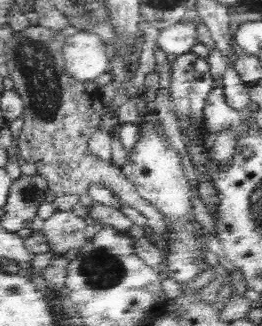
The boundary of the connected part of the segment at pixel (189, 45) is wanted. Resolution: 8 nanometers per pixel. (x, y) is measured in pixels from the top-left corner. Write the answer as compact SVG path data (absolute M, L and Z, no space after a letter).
M191 18L188 22L176 23L172 27L161 29L157 37L157 45L164 53L176 55L178 58L179 55L196 48L196 38L195 21Z

